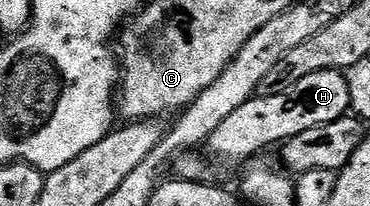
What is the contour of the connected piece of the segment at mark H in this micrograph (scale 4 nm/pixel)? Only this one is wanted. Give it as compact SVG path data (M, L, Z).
M320 70L316 74L308 74L308 78L300 78L288 94L256 94L244 102L244 106L228 114L228 118L224 118L220 127L210 135L209 155L219 156L222 160L250 160L269 144L281 146L296 134L304 134L304 130L312 130L312 126L336 122L350 111L350 83L345 75L336 70Z

